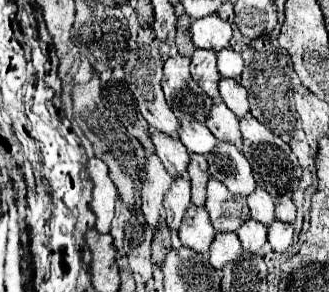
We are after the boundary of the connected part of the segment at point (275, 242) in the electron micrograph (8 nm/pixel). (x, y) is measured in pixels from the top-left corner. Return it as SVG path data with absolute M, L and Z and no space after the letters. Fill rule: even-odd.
M273 221L269 227L267 227L267 239L273 247L273 251L287 251L291 247L291 241L293 241L293 227L291 223L281 223L281 221Z

